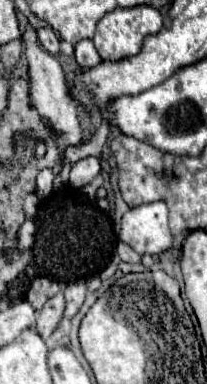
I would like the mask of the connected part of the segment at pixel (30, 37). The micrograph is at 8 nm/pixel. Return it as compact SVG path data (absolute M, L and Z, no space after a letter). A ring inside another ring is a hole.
M25 22L25 30L23 30L23 42L27 46L27 60L29 60L29 76L31 76L31 98L35 108L39 110L39 114L43 118L49 120L49 124L59 132L59 138L55 140L55 144L59 146L67 146L67 144L79 144L83 140L83 132L81 132L81 122L79 122L79 114L75 104L69 98L67 92L67 82L65 82L65 72L59 64L59 60L55 56L51 56L49 52L45 52L39 44L37 44L37 32L35 28L31 28Z

